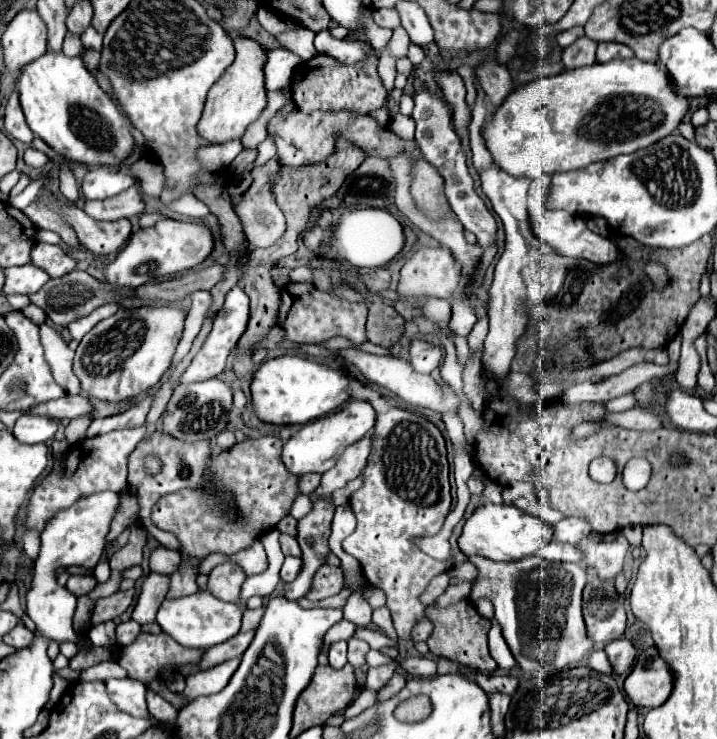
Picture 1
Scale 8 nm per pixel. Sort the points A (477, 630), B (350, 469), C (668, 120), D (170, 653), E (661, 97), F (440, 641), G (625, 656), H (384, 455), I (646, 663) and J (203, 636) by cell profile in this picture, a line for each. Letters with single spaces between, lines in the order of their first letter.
A F
B
C E
D
G
H
I
J

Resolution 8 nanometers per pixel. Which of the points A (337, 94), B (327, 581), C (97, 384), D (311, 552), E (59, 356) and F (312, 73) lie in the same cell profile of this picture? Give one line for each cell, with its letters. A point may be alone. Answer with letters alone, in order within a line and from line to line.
A F
B
C
D
E

